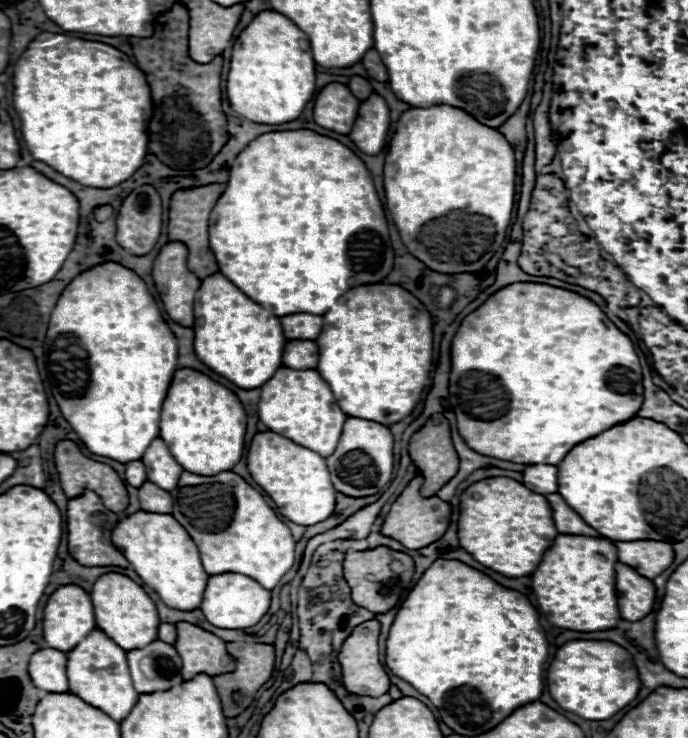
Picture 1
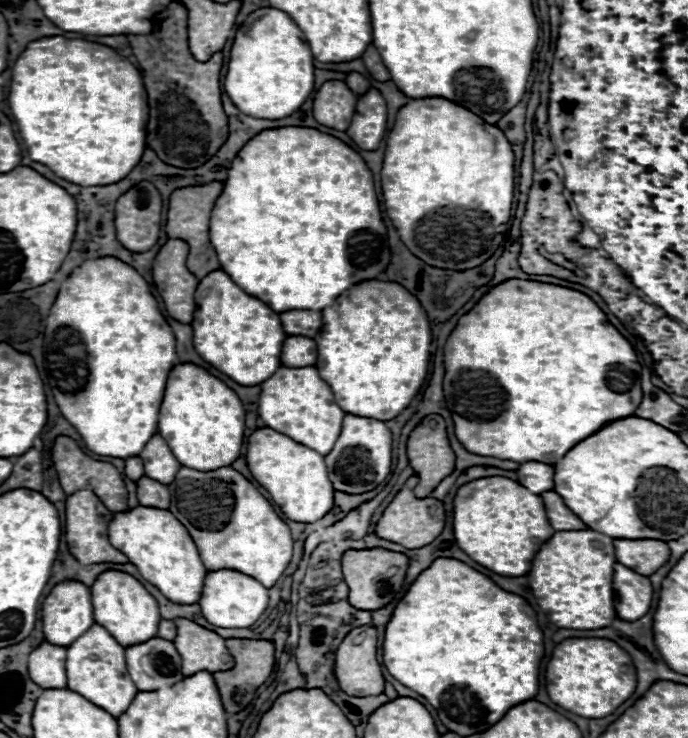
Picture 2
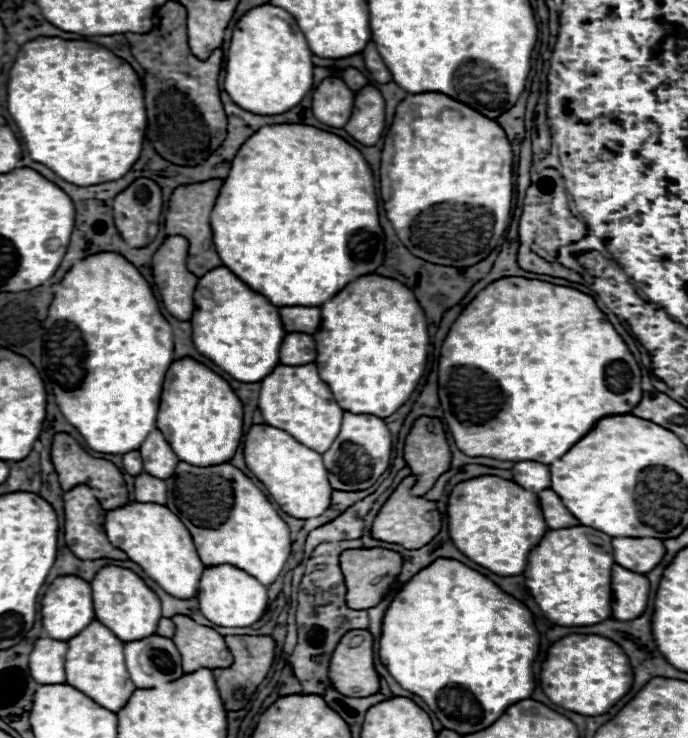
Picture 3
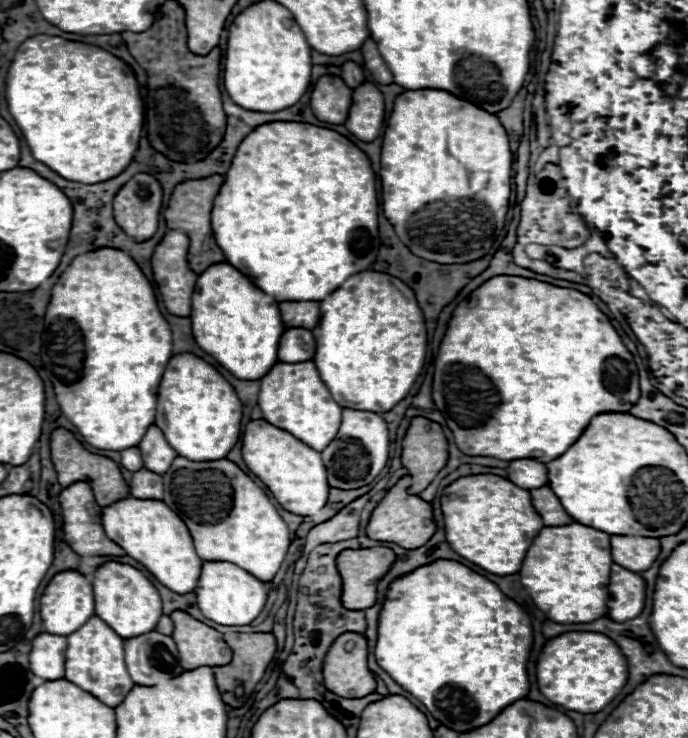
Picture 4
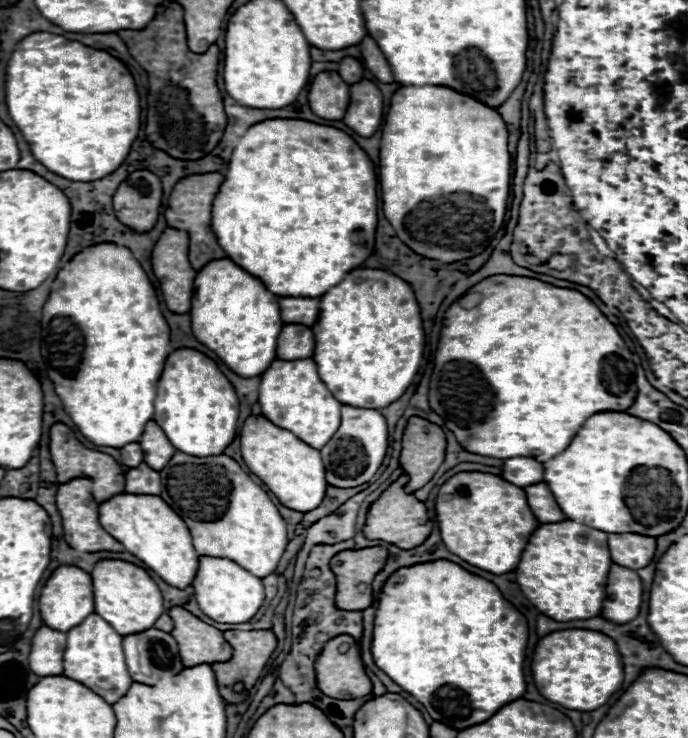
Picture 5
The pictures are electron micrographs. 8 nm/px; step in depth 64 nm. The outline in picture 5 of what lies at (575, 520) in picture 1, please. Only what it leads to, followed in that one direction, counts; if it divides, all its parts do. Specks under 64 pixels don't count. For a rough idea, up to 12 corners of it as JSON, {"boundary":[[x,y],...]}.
{"boundary":[[526,488],[528,504],[540,522],[568,520],[550,488]]}

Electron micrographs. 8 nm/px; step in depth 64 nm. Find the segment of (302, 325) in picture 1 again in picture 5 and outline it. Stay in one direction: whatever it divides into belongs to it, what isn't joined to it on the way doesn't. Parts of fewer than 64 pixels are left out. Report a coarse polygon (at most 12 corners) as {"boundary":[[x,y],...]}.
{"boundary":[[280,298],[284,324],[318,318],[318,298]]}

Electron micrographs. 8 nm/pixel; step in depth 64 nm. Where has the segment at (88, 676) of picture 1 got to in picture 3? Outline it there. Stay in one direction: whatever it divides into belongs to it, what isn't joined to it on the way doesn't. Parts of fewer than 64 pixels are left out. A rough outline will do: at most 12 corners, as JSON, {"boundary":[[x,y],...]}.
{"boundary":[[92,620],[68,642],[66,684],[110,712],[136,690],[124,642]]}

